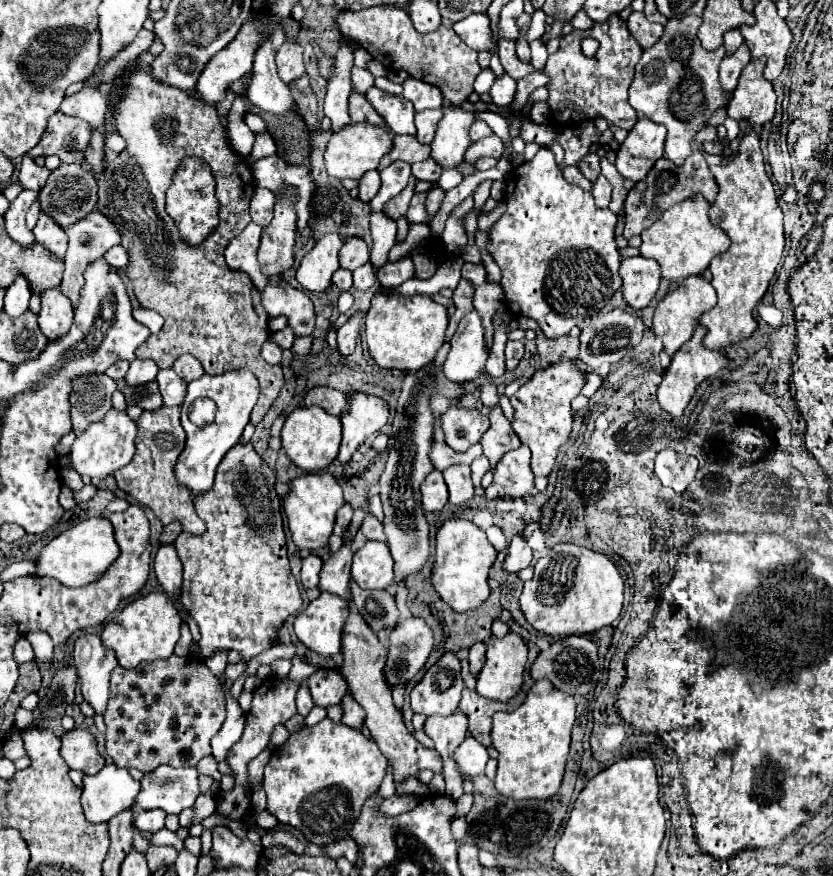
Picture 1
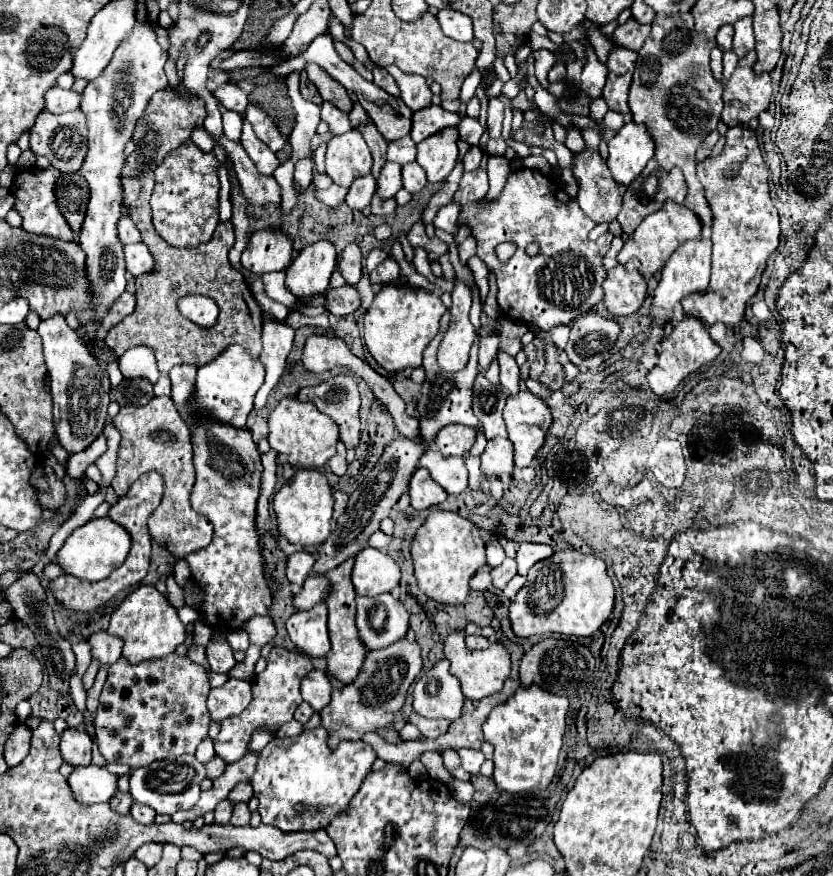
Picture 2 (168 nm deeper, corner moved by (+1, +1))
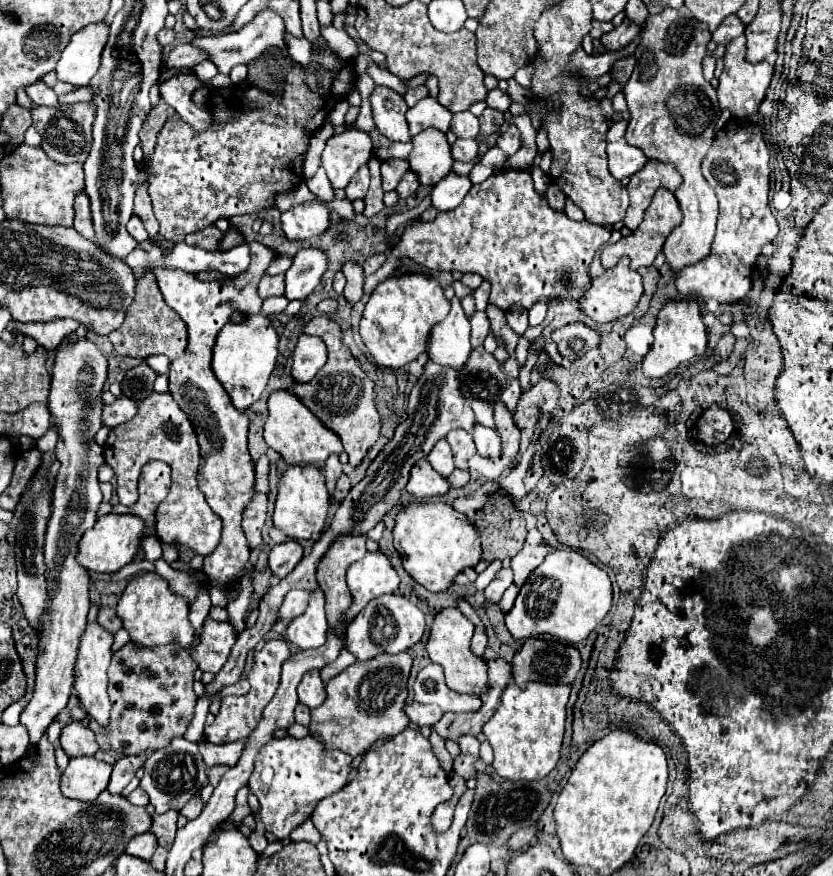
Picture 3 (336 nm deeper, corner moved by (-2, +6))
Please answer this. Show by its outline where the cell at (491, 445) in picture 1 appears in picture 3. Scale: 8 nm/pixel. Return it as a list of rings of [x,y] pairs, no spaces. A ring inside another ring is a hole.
[[[484,346],[472,348],[468,362],[460,368],[460,392],[468,400],[476,422],[494,428],[494,402],[506,388],[506,374],[500,370],[498,360],[484,350]]]

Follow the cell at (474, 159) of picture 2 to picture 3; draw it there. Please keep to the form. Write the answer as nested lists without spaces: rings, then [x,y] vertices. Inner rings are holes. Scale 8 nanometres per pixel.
[[[456,140],[452,146],[450,146],[450,154],[454,160],[460,160],[460,162],[470,162],[478,152],[478,144],[476,140]]]

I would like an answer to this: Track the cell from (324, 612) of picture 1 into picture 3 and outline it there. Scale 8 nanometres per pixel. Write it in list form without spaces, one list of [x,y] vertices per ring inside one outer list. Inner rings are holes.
[[[314,590],[306,612],[288,624],[288,640],[300,650],[318,648],[326,642],[326,630],[328,622],[324,614],[324,594],[322,590]]]

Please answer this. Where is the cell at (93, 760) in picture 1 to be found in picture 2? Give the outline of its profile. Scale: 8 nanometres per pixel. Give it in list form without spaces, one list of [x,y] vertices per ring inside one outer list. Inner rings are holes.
[[[81,727],[67,729],[61,735],[61,755],[63,755],[63,761],[73,767],[89,765],[91,763],[91,737],[89,737],[89,733]]]

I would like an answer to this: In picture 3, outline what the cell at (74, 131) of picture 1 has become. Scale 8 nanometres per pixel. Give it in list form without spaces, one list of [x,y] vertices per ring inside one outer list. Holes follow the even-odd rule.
[[[92,102],[82,104],[60,104],[60,106],[34,106],[32,126],[42,136],[42,150],[58,164],[84,162],[90,150],[90,130],[96,118],[96,106]]]

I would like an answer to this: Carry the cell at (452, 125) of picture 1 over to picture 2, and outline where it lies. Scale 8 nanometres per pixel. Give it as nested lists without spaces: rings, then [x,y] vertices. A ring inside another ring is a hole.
[[[445,127],[417,145],[417,163],[425,169],[431,183],[445,181],[457,161],[457,127]]]

